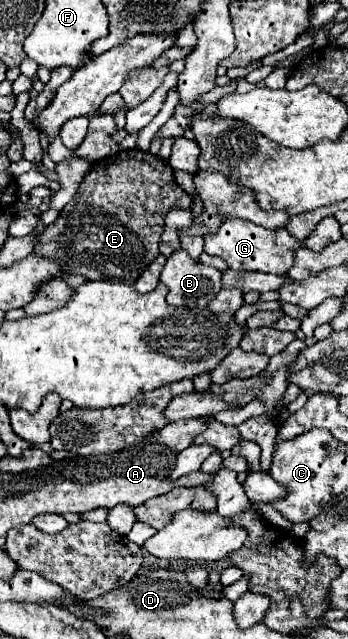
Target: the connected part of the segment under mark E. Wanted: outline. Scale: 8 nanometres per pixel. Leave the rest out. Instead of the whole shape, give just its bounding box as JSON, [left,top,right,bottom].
[33,148,191,286]

